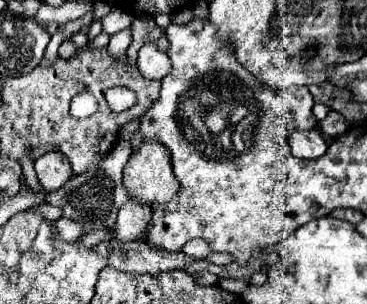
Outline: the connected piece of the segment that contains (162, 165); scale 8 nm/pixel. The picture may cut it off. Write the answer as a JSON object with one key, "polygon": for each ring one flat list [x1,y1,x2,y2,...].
{"polygon":[[142,142,142,146,132,152,130,160,124,166,124,188,128,190,130,198,148,206,170,202,178,194,180,186,176,182,176,176,172,174,168,150,158,142]]}

